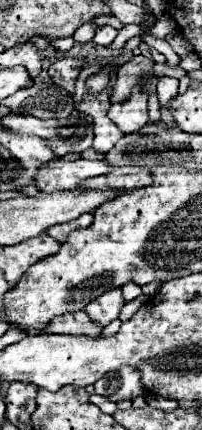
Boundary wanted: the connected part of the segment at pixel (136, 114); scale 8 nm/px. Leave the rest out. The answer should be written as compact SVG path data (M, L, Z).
M136 85L132 95L124 103L116 103L110 107L108 117L120 127L122 133L134 133L148 123L148 93L144 87Z

